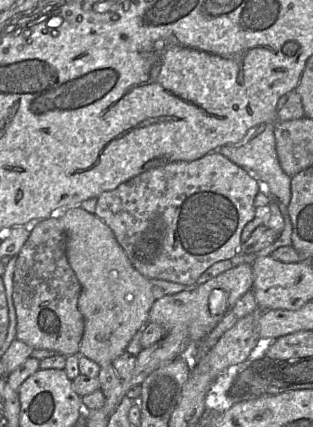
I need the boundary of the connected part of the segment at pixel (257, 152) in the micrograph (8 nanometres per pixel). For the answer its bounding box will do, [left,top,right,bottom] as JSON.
[218,124,291,206]

